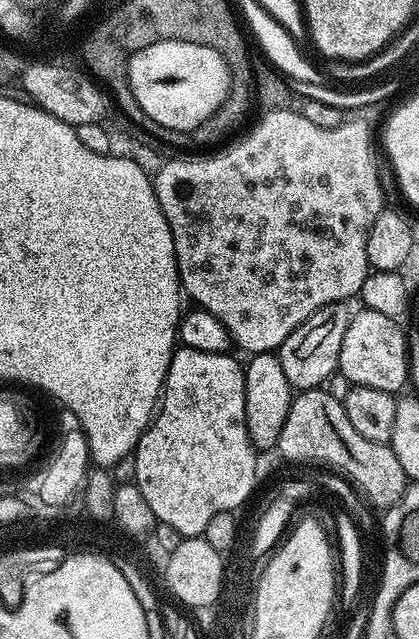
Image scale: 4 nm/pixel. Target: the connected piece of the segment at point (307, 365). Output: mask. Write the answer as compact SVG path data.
M344 302L322 306L314 314L310 314L310 318L306 318L306 322L302 322L302 326L298 326L292 331L290 338L286 338L286 342L280 344L278 355L282 362L282 371L286 373L286 378L292 383L293 389L303 390L327 385L326 382L331 378L332 372L334 376L334 373L339 369L342 338L346 338L348 324L353 317L353 313L348 312L348 307L349 305Z

